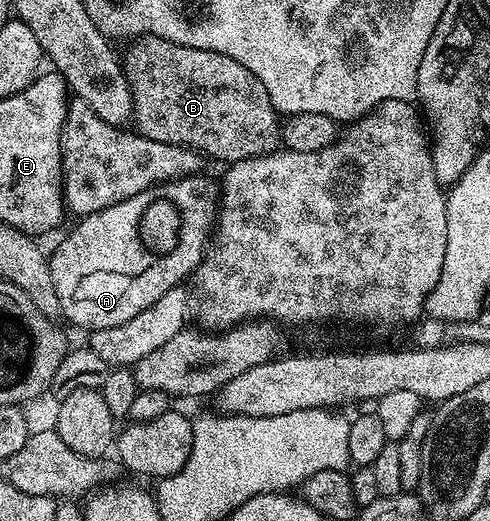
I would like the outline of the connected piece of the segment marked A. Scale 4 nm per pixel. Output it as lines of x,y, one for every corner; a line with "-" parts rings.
197,174
170,183
159,183
137,193
137,197
109,205
109,209
101,209
92,215
84,215
76,222
79,224
49,255
53,289
57,289
57,301
64,320
67,318
79,327
87,327
88,332
121,325
129,321
129,317
137,317
141,309
149,309
153,301
165,297
169,289
180,286
183,278
194,272
203,260
217,211
216,200
207,196
211,187
203,178
202,174

